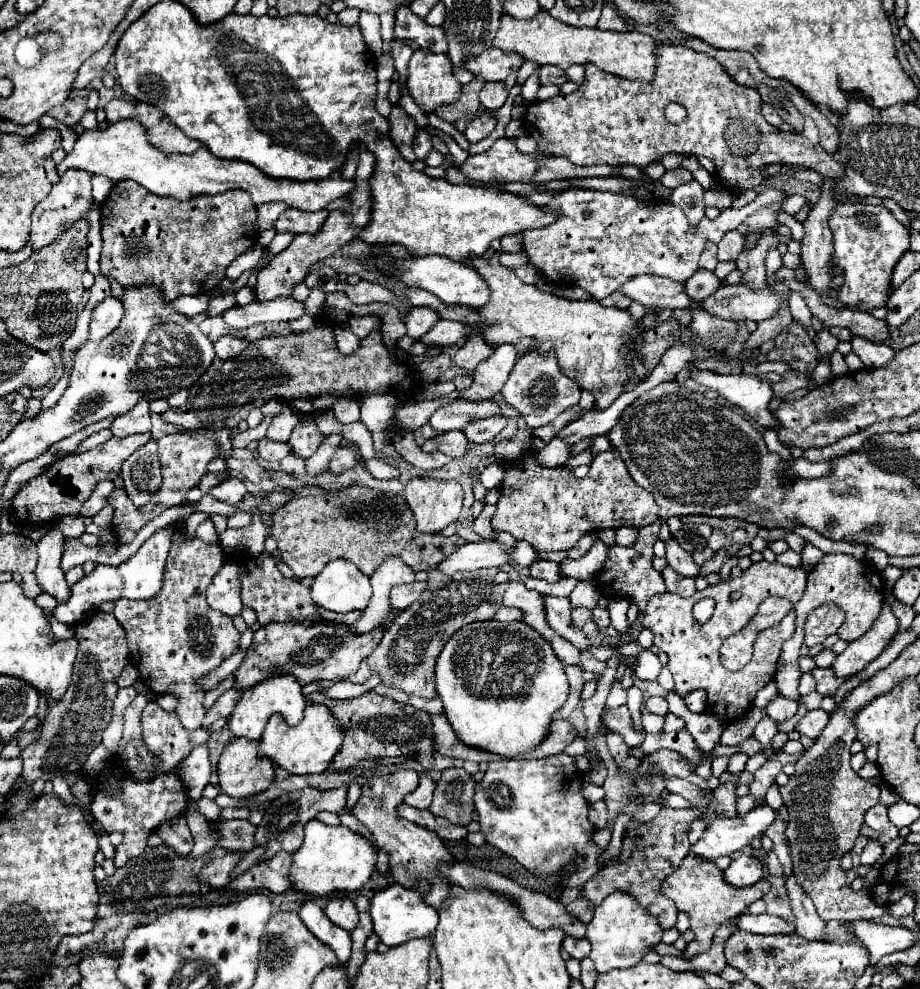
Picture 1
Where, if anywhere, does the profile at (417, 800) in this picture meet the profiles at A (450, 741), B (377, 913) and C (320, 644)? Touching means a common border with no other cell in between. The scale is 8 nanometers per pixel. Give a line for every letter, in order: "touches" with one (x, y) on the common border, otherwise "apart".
A: apart
B: apart
C: apart

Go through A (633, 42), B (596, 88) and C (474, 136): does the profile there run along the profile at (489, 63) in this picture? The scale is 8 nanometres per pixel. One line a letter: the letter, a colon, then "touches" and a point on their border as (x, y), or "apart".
A: touches (511, 51)
B: apart
C: apart

